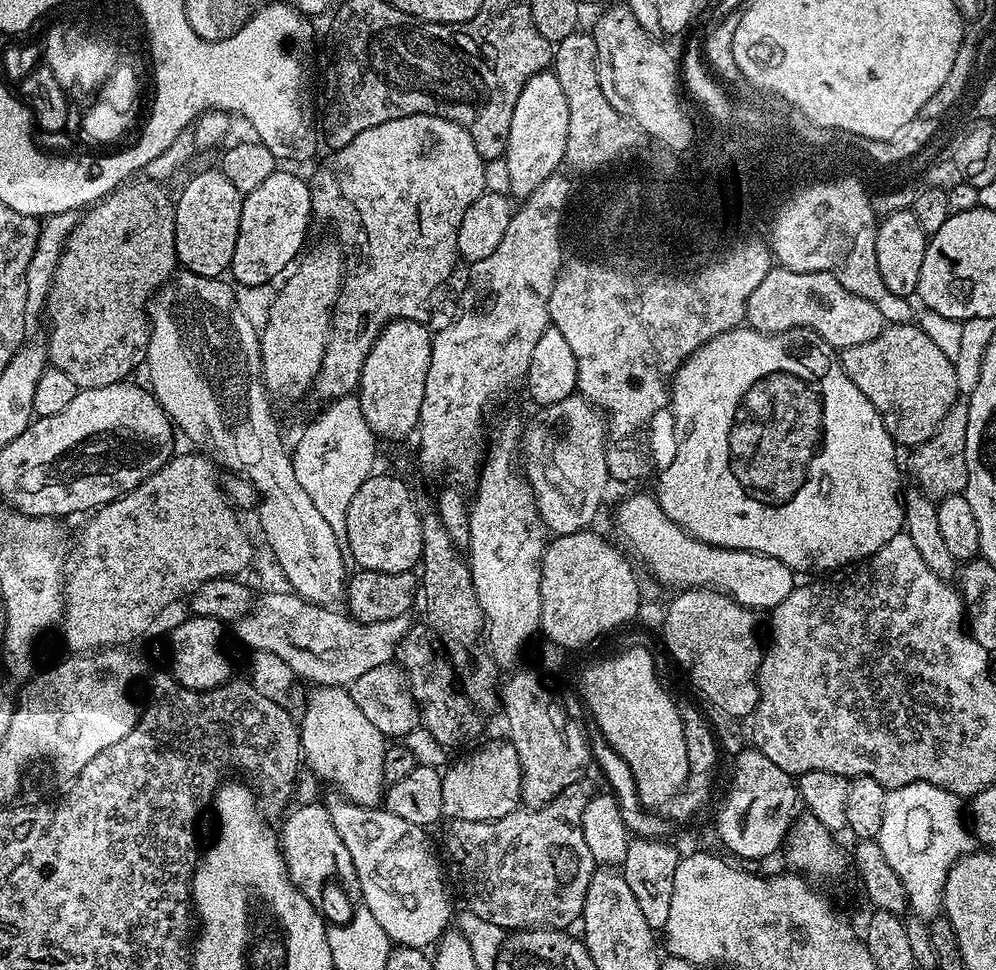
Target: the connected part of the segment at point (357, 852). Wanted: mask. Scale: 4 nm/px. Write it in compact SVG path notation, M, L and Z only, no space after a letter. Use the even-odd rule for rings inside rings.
M335 790L329 793L322 803L330 814L330 822L334 822L334 830L338 830L338 838L350 850L354 870L358 870L363 907L374 914L393 945L431 949L449 929L452 900L432 840L424 833L425 825L406 822L406 818L398 818L398 814L380 806L363 808Z

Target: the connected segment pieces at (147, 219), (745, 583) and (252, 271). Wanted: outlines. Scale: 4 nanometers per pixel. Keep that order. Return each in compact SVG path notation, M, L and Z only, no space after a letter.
M136 178L131 182L126 182L120 187L115 188L110 195L91 205L81 215L80 220L74 226L74 230L68 235L68 241L64 243L64 253L60 256L58 266L54 270L51 281L48 286L46 303L48 303L48 320L52 323L52 329L48 332L46 339L46 351L48 354L48 363L53 368L62 370L62 374L74 378L77 389L81 388L101 388L111 384L119 384L127 381L128 376L136 367L143 365L148 358L148 334L150 325L148 323L147 306L150 297L156 289L167 284L172 279L178 268L176 258L176 205L173 197L168 197L168 192L163 183L147 180L145 178Z
M636 492L617 506L616 532L620 535L619 543L633 557L638 556L672 590L710 588L714 592L724 593L747 608L771 610L778 606L778 602L790 598L790 594L798 586L797 573L778 562L778 558L746 550L719 548L695 540L665 514L655 495L649 493L647 496L644 492Z
M277 170L262 182L262 186L247 192L243 202L242 218L238 222L238 246L234 246L230 276L248 288L260 288L279 272L287 273L301 255L300 247L308 236L308 223L314 220L312 189L305 177L303 180L292 172Z

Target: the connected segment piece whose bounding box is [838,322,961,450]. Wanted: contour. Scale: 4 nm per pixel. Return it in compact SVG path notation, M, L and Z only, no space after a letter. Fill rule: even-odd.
M912 322L888 324L878 338L839 349L838 355L842 370L870 398L893 441L900 446L905 444L908 450L926 442L938 430L946 410L957 404L961 395L955 363Z

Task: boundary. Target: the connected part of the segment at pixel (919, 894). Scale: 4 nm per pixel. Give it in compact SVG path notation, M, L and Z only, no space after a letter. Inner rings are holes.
M925 780L890 788L884 793L882 830L878 837L882 854L886 854L886 862L890 862L894 874L898 874L902 882L911 913L925 922L941 915L944 887L952 863L974 848L974 836L960 804L961 797Z

